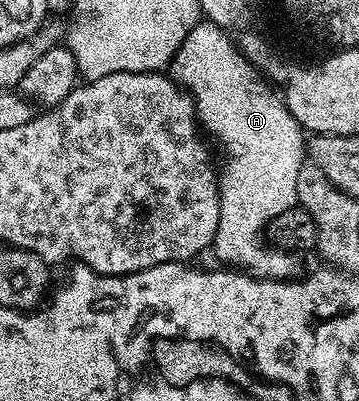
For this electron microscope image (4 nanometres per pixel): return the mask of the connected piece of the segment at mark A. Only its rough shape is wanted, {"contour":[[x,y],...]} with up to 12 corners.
{"contour":[[202,19],[171,61],[228,161],[212,252],[291,280],[262,247],[297,206],[306,135],[230,33]]}

